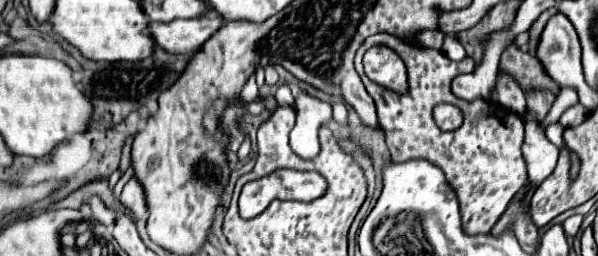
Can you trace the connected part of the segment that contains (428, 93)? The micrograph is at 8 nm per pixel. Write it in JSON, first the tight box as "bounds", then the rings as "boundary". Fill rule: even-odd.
{"bounds":[355,33,525,231],"boundary":[[[377,33],[367,37],[355,55],[355,69],[361,75],[367,93],[373,97],[377,105],[379,127],[385,133],[385,141],[395,163],[411,161],[411,159],[427,159],[437,165],[445,173],[445,181],[455,191],[459,199],[459,211],[465,231],[491,231],[495,221],[505,211],[511,197],[521,189],[525,179],[525,161],[521,155],[523,145],[523,119],[485,99],[463,101],[453,95],[451,81],[457,75],[471,73],[475,69],[475,61],[467,55],[463,61],[451,61],[437,49],[415,49],[401,43],[395,35]],[[383,45],[393,49],[403,63],[407,65],[409,89],[407,93],[395,93],[385,89],[379,83],[373,83],[363,73],[363,55],[369,47]],[[439,103],[453,103],[463,113],[461,129],[453,133],[441,131],[433,121],[433,107]]]}

